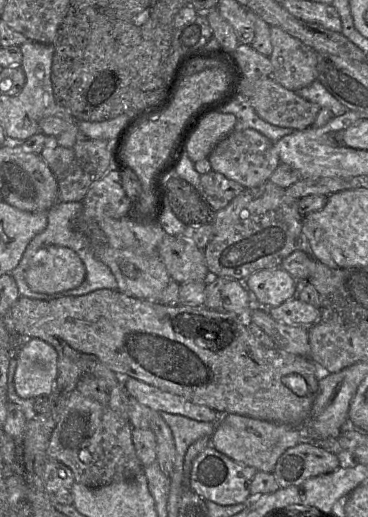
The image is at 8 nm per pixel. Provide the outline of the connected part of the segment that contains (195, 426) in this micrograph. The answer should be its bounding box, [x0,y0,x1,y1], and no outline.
[159,413,217,467]

